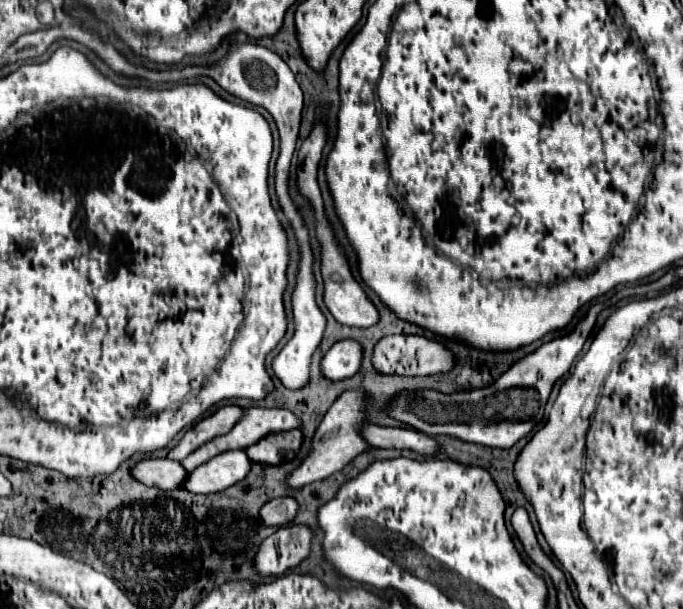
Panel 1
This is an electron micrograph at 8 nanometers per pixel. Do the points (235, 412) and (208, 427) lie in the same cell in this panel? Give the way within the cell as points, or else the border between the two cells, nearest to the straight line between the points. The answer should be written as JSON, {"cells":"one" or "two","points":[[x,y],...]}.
{"cells":"one","points":[[221,417]]}

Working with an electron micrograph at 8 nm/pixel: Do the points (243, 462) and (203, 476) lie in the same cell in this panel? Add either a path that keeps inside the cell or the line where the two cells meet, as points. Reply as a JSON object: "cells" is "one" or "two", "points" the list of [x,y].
{"cells":"one","points":[[219,463]]}

